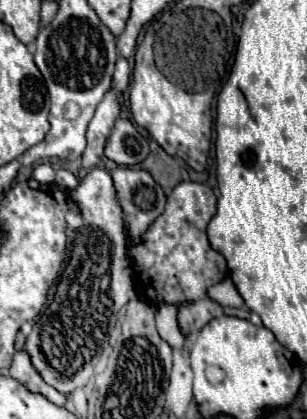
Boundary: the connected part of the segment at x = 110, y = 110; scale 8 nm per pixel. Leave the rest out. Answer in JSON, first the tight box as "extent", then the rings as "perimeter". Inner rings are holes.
{"extent":[82,91,120,169],"perimeter":[[[108,91],[102,99],[102,103],[98,105],[88,129],[86,129],[86,151],[82,155],[82,167],[84,169],[92,169],[100,157],[104,155],[104,143],[106,143],[106,137],[108,133],[112,131],[112,125],[116,121],[120,113],[120,107],[118,107],[118,99],[116,99],[116,93],[114,91]]]}

